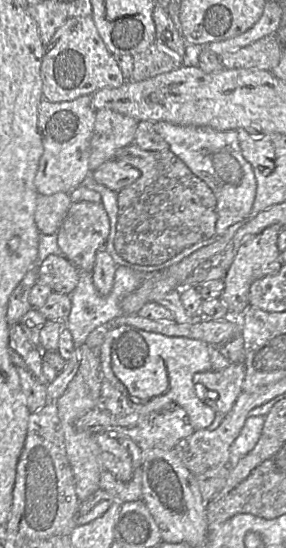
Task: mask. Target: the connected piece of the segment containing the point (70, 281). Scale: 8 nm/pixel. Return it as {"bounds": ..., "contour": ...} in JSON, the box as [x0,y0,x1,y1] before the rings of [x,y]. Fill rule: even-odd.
{"bounds":[37,255,80,295],"contour":[[[48,255],[38,266],[37,282],[49,286],[53,292],[69,295],[77,286],[80,271],[62,255]]]}

